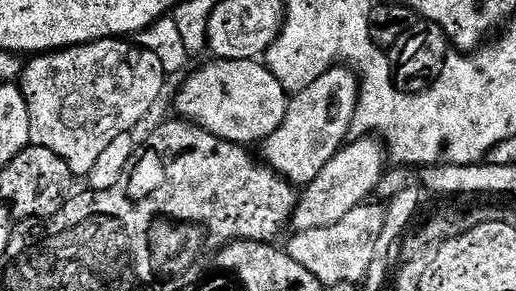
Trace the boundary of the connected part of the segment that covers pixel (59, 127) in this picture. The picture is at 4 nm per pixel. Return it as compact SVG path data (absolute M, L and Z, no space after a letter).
M113 38L111 40L91 40L89 44L73 44L71 47L62 48L53 52L45 52L36 54L31 57L32 60L22 68L22 89L25 94L25 100L29 104L30 114L30 138L31 143L38 148L49 148L54 150L54 154L58 154L68 164L68 171L73 177L87 178L91 171L94 170L94 164L98 160L98 156L102 154L102 150L106 149L108 143L112 142L118 134L123 132L131 133L136 123L147 114L152 108L152 103L159 98L164 92L164 79L166 73L164 64L158 58L158 54L154 54L148 48L141 48L135 43L129 42L124 38Z

